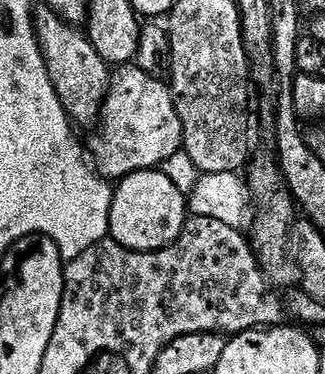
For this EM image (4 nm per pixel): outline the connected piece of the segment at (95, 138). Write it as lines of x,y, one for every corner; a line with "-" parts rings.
121,64
110,73
109,81
103,90
101,106
91,116
89,139
83,142
92,165
103,179
120,180
136,170
160,167
165,164
161,162
175,157
182,149
181,139
177,136
177,122
182,118
173,118
173,114
169,114
169,100
165,98
165,93
157,90
161,78
155,76
152,82
149,82
152,76
154,75
150,71
142,70
137,64

